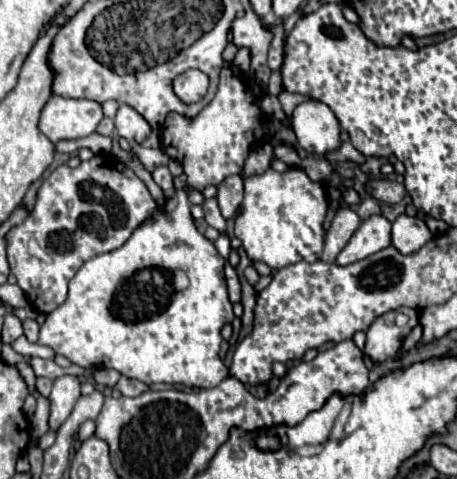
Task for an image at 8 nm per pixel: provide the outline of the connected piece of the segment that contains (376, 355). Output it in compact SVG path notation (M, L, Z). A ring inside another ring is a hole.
M405 306L391 310L389 314L383 314L381 318L377 318L367 330L363 356L375 364L385 362L387 358L393 358L399 352L407 334L415 328L417 318L419 318L419 312L413 308L405 308ZM399 314L407 316L407 324L401 324L401 328L397 324Z

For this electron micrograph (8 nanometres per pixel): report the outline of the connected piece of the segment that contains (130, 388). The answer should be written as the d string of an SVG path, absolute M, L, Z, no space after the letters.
M125 376L119 378L119 382L115 384L115 388L117 388L123 396L137 396L137 394L143 394L145 390L149 390L147 384L137 382L137 380L131 380L131 378L125 378Z

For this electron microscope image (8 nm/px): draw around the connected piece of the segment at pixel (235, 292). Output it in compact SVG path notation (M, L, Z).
M229 262L225 264L225 278L227 278L227 286L229 286L229 300L235 304L241 300L241 284L239 284L235 268Z

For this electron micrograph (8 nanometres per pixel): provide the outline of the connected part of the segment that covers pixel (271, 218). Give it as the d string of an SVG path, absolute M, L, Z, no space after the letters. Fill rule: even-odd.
M267 168L265 174L243 178L245 198L235 218L235 236L243 242L247 256L253 262L265 262L269 268L283 268L299 260L315 262L323 252L323 220L327 216L325 186L313 182L301 168L275 172Z

